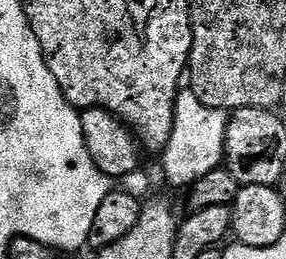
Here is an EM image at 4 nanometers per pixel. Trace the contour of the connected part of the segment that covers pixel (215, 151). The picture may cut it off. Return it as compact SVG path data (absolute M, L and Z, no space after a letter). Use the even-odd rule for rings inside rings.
M185 88L177 95L175 104L175 120L171 128L171 140L167 140L167 148L160 155L161 170L165 178L173 186L192 187L207 172L218 169L225 161L225 133L229 119L226 111L207 108L199 96Z

